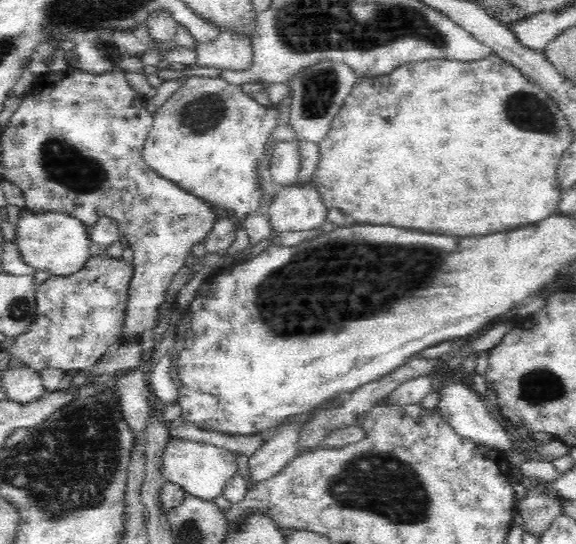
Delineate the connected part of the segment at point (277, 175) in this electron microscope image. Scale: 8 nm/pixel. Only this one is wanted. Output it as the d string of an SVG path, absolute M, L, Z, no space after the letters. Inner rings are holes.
M279 141L269 158L269 174L277 187L294 185L300 173L299 141Z

